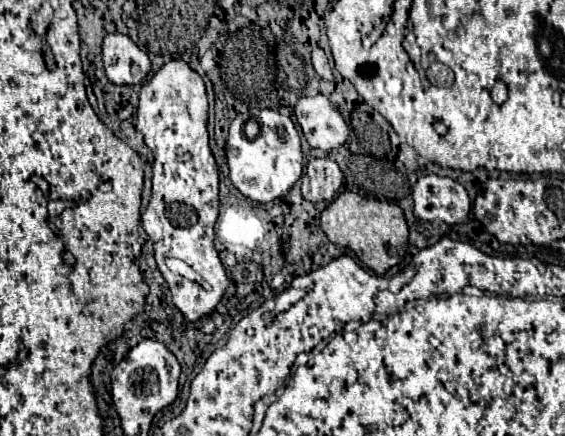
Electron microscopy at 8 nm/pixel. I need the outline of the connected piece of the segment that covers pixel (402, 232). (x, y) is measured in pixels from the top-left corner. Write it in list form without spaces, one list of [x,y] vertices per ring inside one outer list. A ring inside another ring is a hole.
[[[354,192],[338,194],[320,214],[320,226],[332,244],[350,248],[360,262],[364,262],[376,274],[384,274],[398,264],[404,254],[404,246],[408,244],[408,226],[398,204],[380,202]]]

